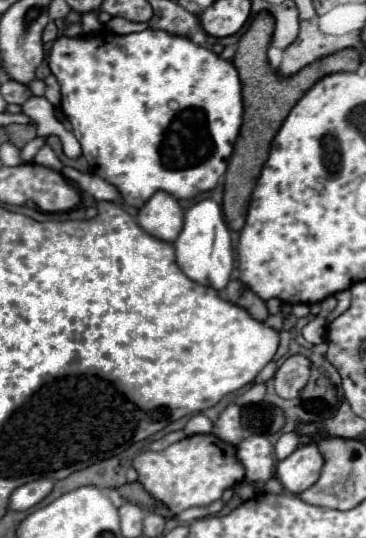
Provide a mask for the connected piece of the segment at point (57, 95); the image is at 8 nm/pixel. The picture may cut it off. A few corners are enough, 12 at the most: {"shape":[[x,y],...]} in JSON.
{"shape":[[53,74],[45,78],[45,98],[59,106],[61,90]]}

